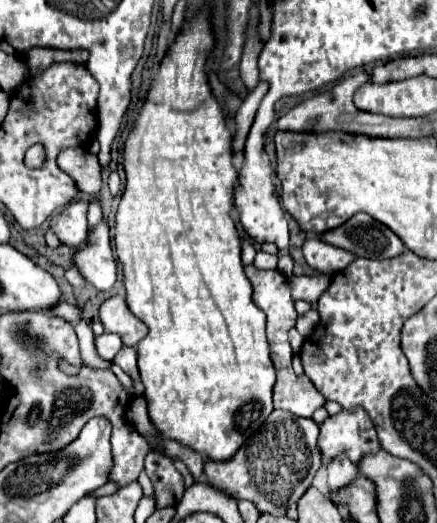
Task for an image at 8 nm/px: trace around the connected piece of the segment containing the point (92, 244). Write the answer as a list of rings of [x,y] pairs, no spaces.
[[[105,218],[91,230],[85,246],[71,254],[71,264],[95,288],[99,290],[113,288],[117,262],[109,246],[109,226]]]

